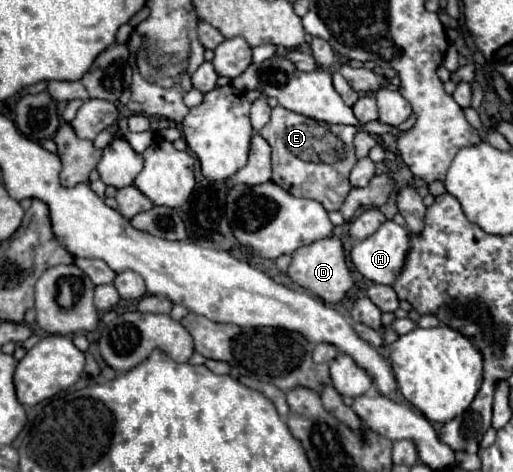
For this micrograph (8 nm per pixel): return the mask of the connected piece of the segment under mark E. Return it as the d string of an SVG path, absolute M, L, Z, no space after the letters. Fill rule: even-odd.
M275 106L271 112L269 124L259 132L273 148L271 180L297 198L299 194L311 194L311 200L317 200L319 204L323 204L327 212L339 210L351 190L349 172L357 162L355 148L353 148L355 132L357 128L353 126L329 126L313 118L299 116L281 106ZM299 166L327 166L327 170L335 170L335 182L327 182L327 186L303 186L303 182L299 182Z

